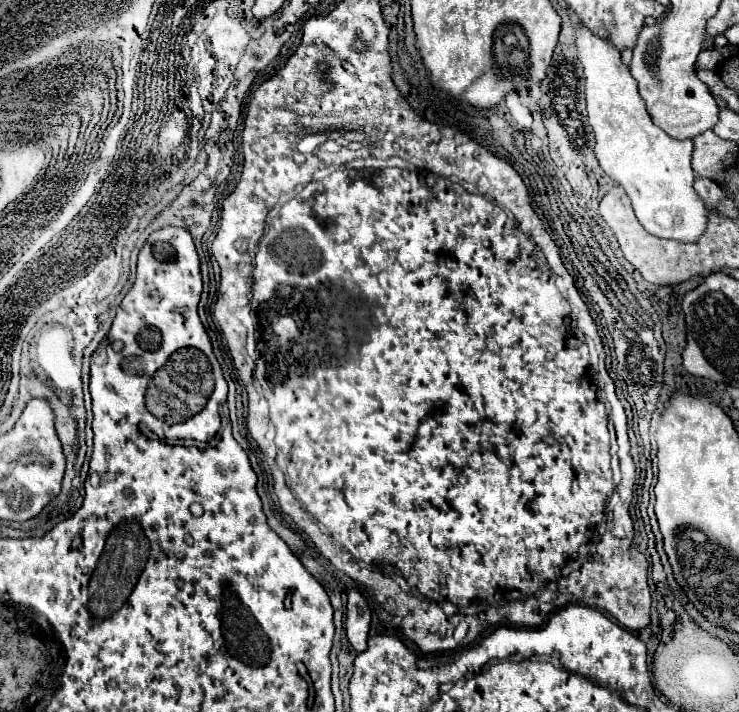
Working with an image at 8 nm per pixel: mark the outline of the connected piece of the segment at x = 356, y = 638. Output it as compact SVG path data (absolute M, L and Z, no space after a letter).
M350 590L346 602L346 636L356 652L362 652L366 648L368 630L370 630L370 608L358 590Z

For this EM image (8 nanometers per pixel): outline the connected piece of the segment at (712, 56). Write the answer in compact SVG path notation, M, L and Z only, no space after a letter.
M702 50L700 54L698 54L698 62L696 62L696 66L698 68L706 68L706 70L716 70L718 68L718 64L720 64L720 60L722 60L722 54L718 52L718 50Z

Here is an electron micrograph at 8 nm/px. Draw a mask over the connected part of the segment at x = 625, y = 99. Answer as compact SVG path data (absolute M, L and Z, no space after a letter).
M578 24L576 28L576 46L578 46L578 60L584 66L586 76L586 96L588 96L588 120L596 134L594 154L598 158L600 168L626 190L636 218L640 224L660 238L672 238L680 242L698 242L708 224L708 208L704 200L694 190L694 172L690 168L694 144L692 140L674 140L664 134L658 126L652 124L650 116L646 114L646 106L638 94L636 80L632 78L630 70L622 64L620 52L606 40L594 36L588 28Z

